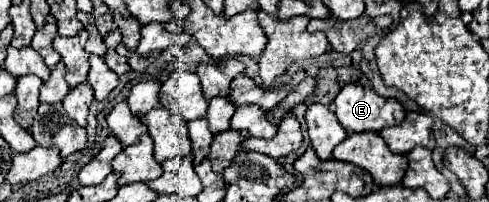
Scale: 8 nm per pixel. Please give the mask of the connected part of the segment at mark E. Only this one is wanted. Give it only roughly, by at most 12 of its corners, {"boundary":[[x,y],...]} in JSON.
{"boundary":[[356,83],[336,95],[346,131],[382,131],[406,117],[396,99]]}

